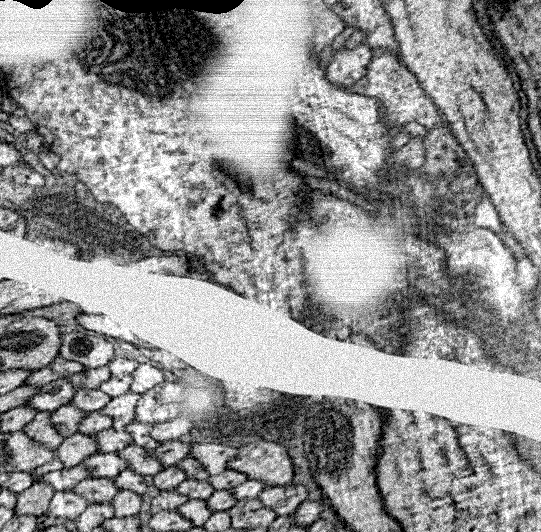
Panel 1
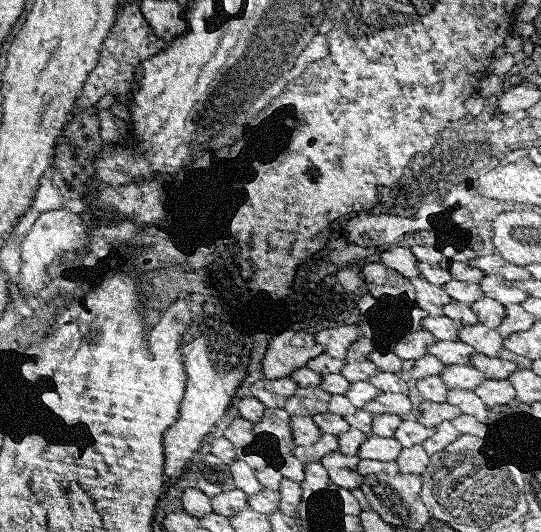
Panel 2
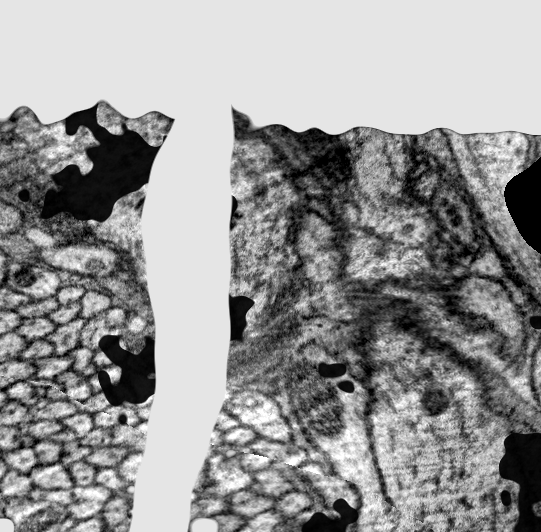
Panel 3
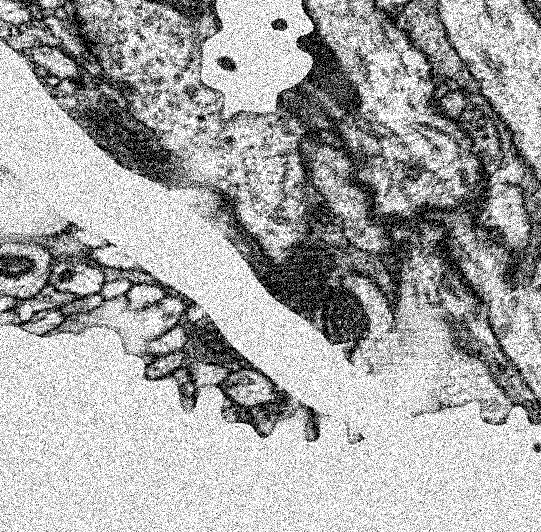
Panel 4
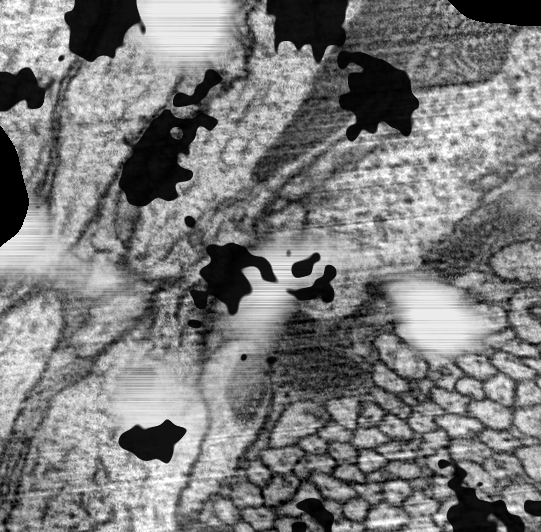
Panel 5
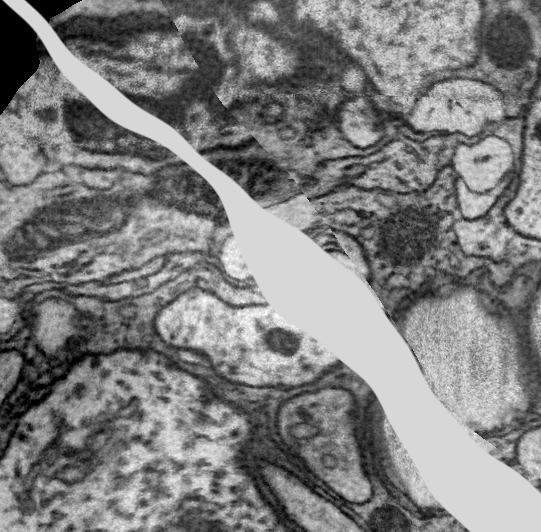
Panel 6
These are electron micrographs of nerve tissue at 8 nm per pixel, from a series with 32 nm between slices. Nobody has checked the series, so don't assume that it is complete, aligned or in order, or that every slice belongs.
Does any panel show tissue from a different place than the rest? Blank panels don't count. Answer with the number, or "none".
6

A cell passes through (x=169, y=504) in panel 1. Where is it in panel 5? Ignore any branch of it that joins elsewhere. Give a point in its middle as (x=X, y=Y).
(x=395, y=449)

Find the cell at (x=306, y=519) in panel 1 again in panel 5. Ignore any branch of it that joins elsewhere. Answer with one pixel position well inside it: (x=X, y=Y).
(x=257, y=474)

